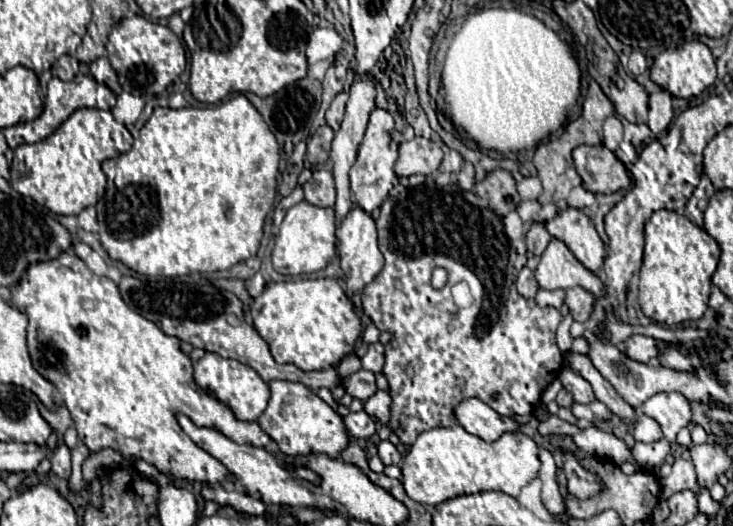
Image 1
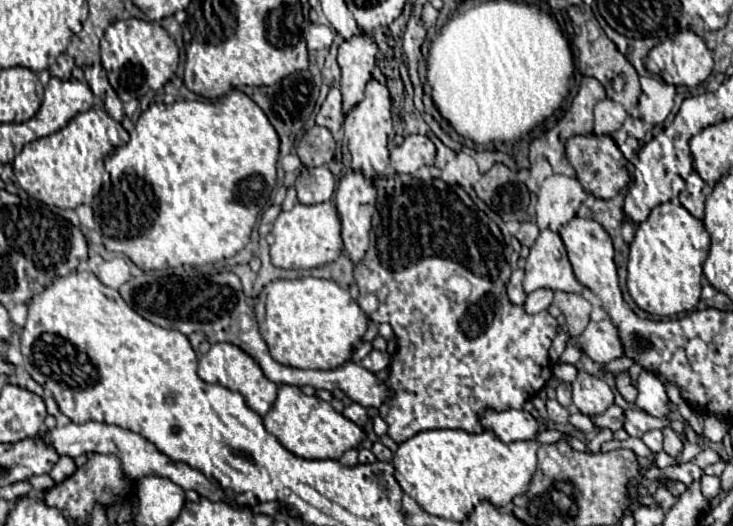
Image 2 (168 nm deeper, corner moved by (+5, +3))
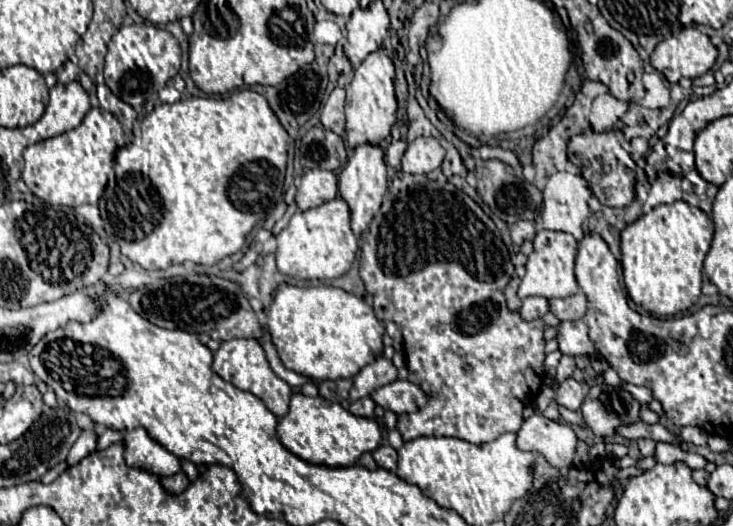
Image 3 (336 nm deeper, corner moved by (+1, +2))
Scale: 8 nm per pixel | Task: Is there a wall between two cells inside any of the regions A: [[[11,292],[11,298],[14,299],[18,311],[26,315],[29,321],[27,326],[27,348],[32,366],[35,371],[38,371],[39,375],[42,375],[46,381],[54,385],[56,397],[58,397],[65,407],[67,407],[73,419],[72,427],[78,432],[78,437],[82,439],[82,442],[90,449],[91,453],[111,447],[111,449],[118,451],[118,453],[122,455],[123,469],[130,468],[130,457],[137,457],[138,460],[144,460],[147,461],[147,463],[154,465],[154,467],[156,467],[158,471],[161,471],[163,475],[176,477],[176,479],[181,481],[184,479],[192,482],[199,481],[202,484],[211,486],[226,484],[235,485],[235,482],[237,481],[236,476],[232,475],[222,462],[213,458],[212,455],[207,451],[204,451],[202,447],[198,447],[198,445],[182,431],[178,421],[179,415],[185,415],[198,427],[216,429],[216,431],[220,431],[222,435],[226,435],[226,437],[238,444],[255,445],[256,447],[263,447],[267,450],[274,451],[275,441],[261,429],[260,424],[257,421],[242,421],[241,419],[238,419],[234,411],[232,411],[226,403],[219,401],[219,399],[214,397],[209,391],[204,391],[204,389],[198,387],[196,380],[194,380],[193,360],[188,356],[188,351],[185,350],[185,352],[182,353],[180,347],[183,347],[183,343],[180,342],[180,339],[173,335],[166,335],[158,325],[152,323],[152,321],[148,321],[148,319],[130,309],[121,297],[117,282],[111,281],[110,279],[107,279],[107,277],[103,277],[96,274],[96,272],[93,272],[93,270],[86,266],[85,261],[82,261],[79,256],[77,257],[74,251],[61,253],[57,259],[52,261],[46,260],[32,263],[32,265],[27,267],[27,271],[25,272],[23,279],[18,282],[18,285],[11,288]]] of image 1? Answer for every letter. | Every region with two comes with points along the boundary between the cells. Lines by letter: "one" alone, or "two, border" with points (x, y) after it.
A: one

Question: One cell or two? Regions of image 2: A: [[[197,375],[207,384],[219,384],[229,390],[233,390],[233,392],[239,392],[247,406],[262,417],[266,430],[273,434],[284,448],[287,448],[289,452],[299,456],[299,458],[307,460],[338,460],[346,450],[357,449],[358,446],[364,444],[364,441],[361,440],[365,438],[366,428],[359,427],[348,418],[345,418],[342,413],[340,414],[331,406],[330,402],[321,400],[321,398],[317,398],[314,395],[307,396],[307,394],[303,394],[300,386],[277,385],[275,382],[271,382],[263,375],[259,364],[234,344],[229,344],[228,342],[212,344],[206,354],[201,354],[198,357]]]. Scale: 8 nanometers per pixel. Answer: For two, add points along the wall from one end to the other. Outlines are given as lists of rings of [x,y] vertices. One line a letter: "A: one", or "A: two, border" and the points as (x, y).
A: two, border (278, 385), (276, 398), (270, 405), (270, 408), (261, 416)

